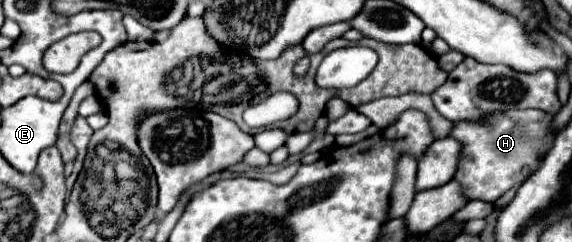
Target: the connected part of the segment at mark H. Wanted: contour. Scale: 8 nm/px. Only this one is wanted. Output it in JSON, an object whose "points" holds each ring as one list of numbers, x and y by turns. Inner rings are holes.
{"points":[[510,110,508,114,500,112,486,120,486,124,456,122,450,136,462,142,462,156,454,180,464,186,464,194,468,194,470,200,496,202,516,184,516,180,524,180,538,170,540,158,544,158,554,142,550,122,552,116,540,110]]}

